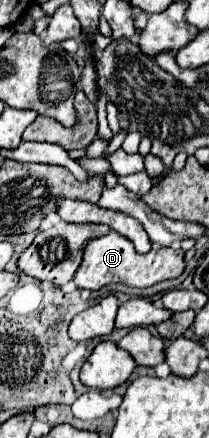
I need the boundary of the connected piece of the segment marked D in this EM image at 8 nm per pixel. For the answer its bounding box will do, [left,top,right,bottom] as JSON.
[74,232,186,290]

